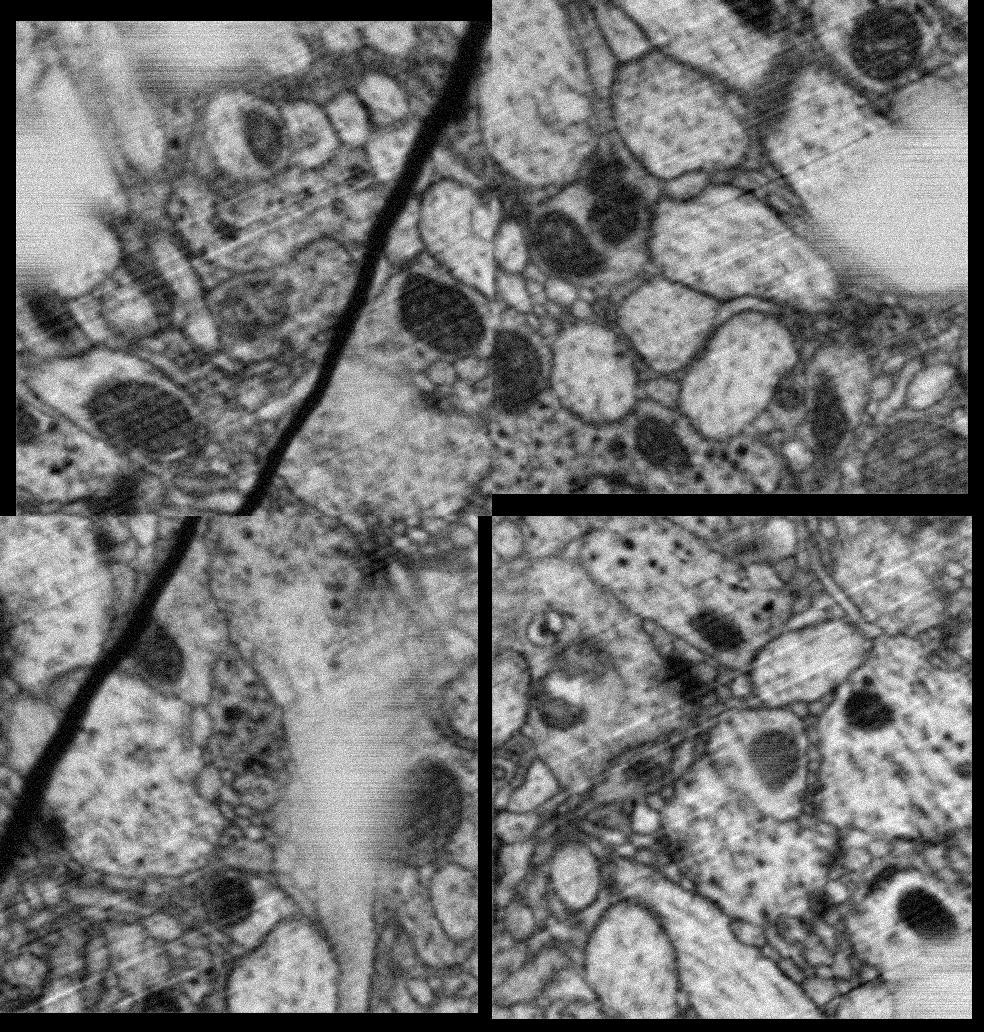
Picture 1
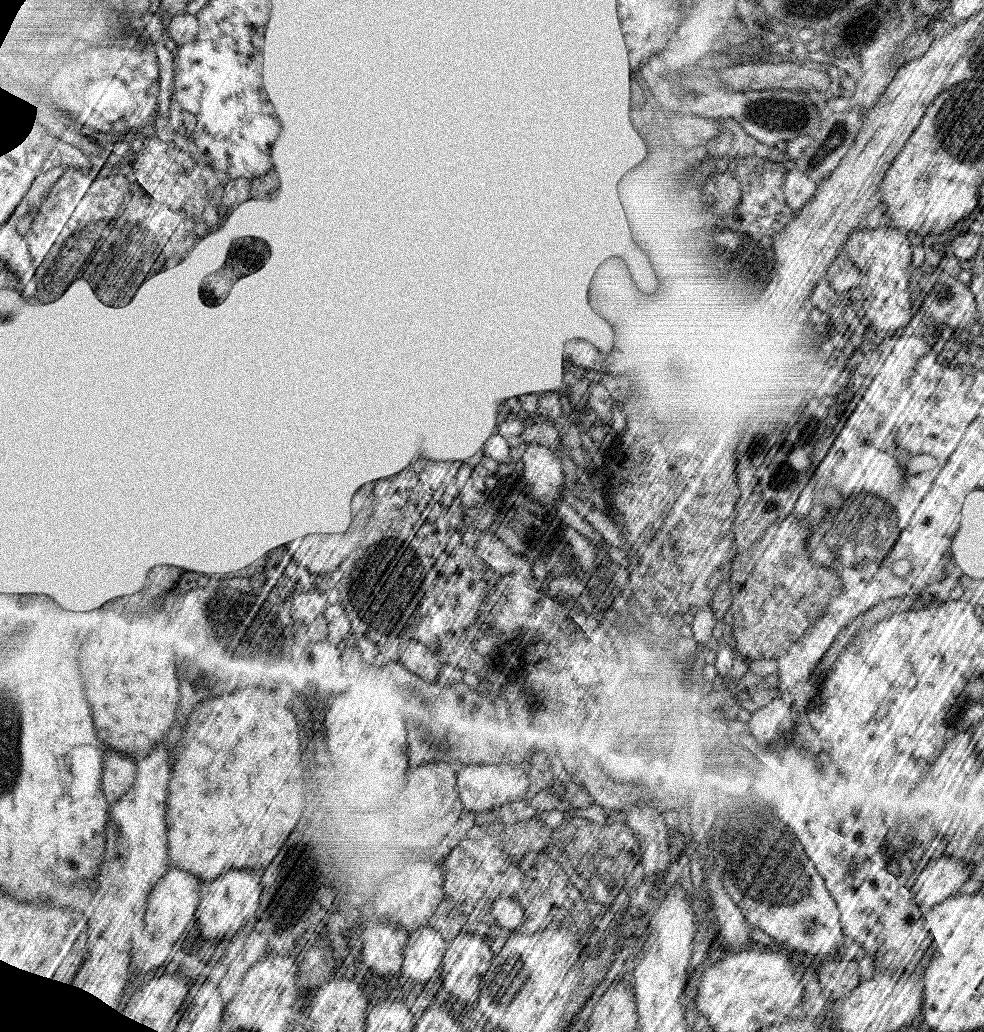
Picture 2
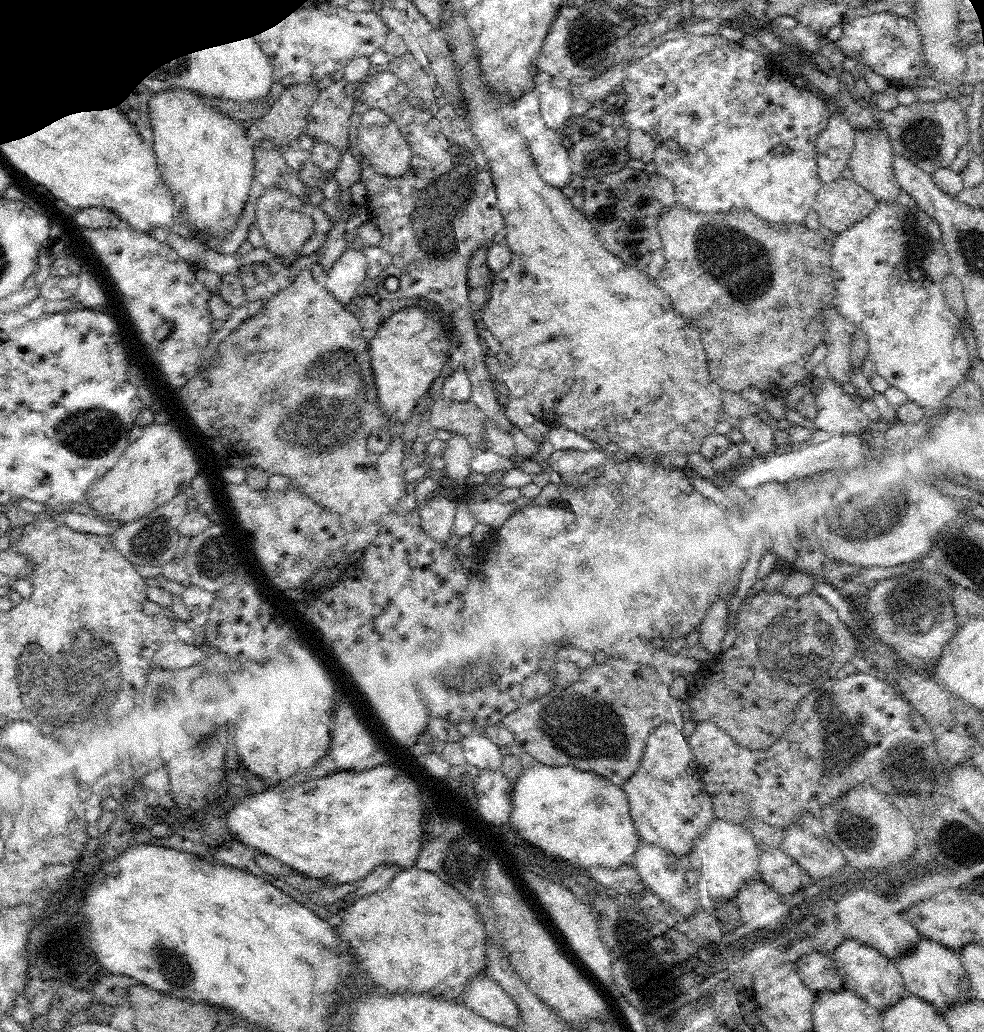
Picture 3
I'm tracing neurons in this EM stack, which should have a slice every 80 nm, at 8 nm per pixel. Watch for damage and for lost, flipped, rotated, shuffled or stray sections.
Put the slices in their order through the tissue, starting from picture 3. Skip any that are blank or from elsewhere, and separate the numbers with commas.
3, 1, 2

